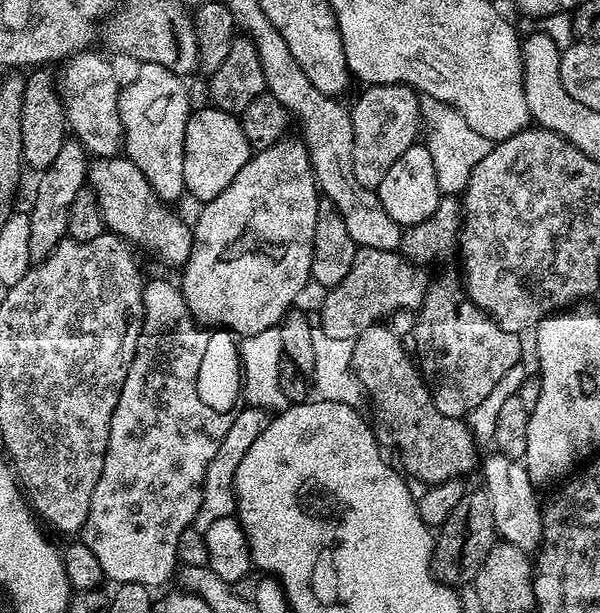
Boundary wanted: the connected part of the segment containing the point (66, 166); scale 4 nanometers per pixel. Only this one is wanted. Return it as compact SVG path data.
M75 137L65 138L54 165L39 172L36 183L36 196L32 199L32 208L27 212L30 217L30 257L33 264L43 263L51 251L58 246L68 233L70 205L86 187L90 156L83 144Z

